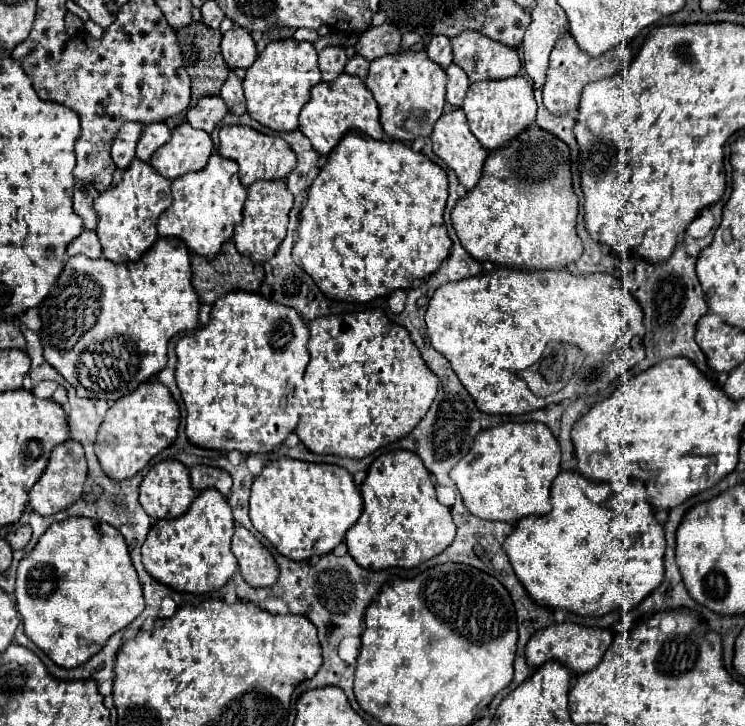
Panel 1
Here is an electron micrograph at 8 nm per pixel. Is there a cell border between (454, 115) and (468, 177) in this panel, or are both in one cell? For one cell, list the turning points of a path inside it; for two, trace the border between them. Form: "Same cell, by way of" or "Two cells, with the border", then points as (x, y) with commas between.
Same cell, by way of (456, 150), (475, 163)

